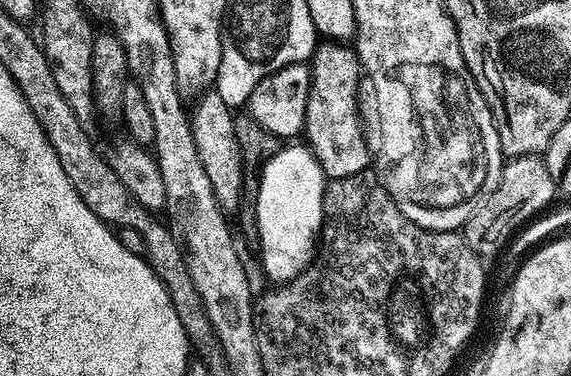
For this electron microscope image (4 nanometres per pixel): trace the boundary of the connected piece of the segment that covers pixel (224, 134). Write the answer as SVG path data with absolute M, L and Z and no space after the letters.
M215 89L204 92L205 95L197 103L197 108L192 108L191 122L195 145L199 149L199 159L203 161L203 169L207 169L207 177L211 181L211 189L215 189L215 197L219 201L221 210L233 213L242 206L241 186L247 182L245 168L241 166L239 141L235 141L234 112L219 97Z

